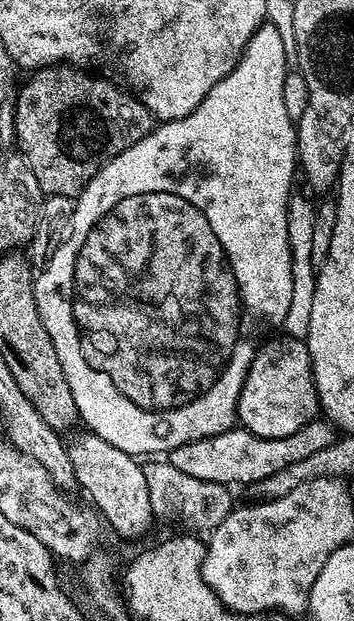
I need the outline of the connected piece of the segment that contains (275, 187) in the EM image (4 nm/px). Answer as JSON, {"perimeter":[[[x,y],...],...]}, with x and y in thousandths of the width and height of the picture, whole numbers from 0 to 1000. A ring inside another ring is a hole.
{"perimeter":[[[757,32],[746,34],[743,40],[729,42],[715,52],[703,71],[689,77],[686,87],[675,93],[675,101],[658,110],[658,116],[647,116],[647,122],[627,126],[627,129],[573,156],[568,167],[556,167],[556,174],[545,174],[545,180],[534,180],[534,187],[523,187],[511,193],[489,193],[486,196],[441,201],[407,222],[387,225],[387,232],[353,238],[328,254],[311,254],[311,258],[246,291],[246,301],[234,304],[232,312],[220,314],[212,327],[212,340],[206,341],[206,354],[201,356],[201,369],[189,372],[189,382],[169,390],[164,399],[144,407],[144,414],[133,417],[127,432],[121,432],[133,435],[107,436],[107,440],[99,441],[105,502],[127,522],[127,535],[138,535],[138,548],[150,548],[150,560],[161,560],[161,580],[172,580],[172,593],[184,593],[184,612],[195,612],[195,626],[206,630],[206,644],[218,651],[218,663],[223,665],[232,684],[246,684],[237,688],[243,688],[254,697],[285,702],[285,709],[308,709],[308,715],[319,715],[319,721],[342,721],[342,728],[353,728],[356,731],[373,734],[395,734],[393,731],[449,731],[449,734],[466,734],[489,721],[500,721],[511,715],[534,715],[534,709],[568,709],[590,702],[613,702],[624,696],[655,691],[669,680],[664,659],[675,649],[681,618],[692,612],[698,594],[715,580],[720,565],[734,556],[746,539],[766,535],[751,535],[751,531],[766,531],[774,525],[777,530],[797,527],[799,517],[805,515],[805,502],[816,502],[816,483],[828,477],[828,432],[822,430],[822,414],[816,412],[811,325],[828,316],[822,291],[831,290],[833,280],[839,287],[839,203],[828,195],[828,184],[822,190],[819,180],[811,179],[811,158],[799,153],[799,137],[808,135],[811,118],[816,118],[816,108],[805,97],[805,77],[814,69],[799,63],[799,55],[802,50],[791,47],[791,43],[777,42]],[[291,602],[302,602],[305,612],[325,620],[325,628],[336,634],[291,634]]]}

